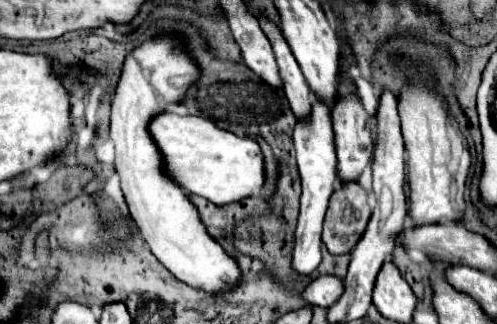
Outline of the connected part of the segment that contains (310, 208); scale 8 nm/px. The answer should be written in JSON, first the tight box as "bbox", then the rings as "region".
{"bbox":[292,97,338,273],"region":[[[312,97],[312,115],[306,119],[300,119],[294,129],[294,147],[298,157],[298,169],[302,177],[302,199],[300,199],[300,217],[296,227],[296,247],[292,265],[298,273],[312,273],[320,261],[322,261],[322,221],[328,209],[330,195],[334,191],[334,185],[338,181],[336,173],[336,151],[334,151],[334,129],[332,129],[332,117],[330,107],[322,103],[318,97]]]}

